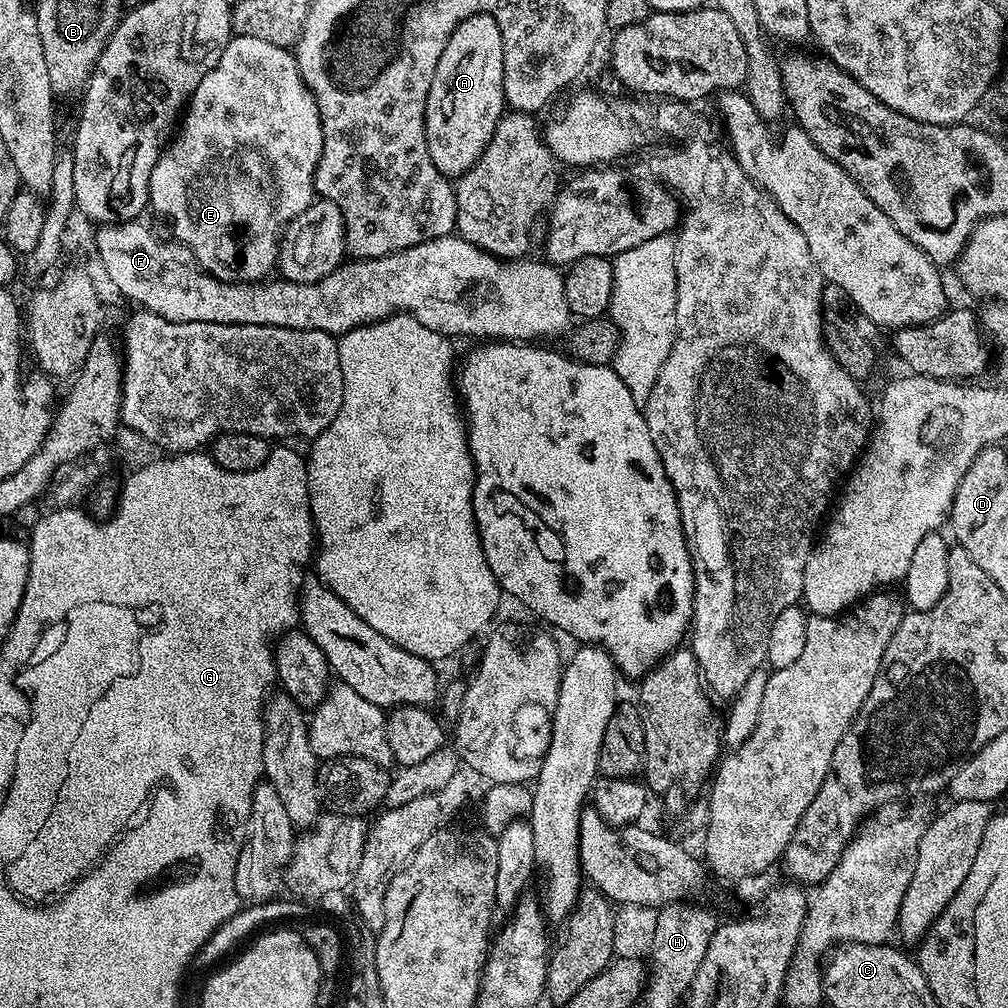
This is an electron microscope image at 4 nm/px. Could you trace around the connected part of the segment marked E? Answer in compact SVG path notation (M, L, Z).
M233 35L226 50L222 50L222 58L218 58L218 66L214 66L214 70L210 70L210 74L206 74L206 78L198 82L198 90L194 90L191 100L186 105L182 123L174 139L165 147L154 166L148 191L151 211L156 211L160 216L168 215L168 220L172 223L172 232L176 235L173 237L179 243L186 245L196 255L197 262L214 278L229 284L255 284L267 281L278 268L280 238L284 229L288 227L291 220L298 218L298 214L302 214L314 202L316 167L320 161L323 145L322 122L316 99L306 86L306 82L302 82L302 74L296 65L295 55L282 46L274 46L274 42L265 42L263 38Z

